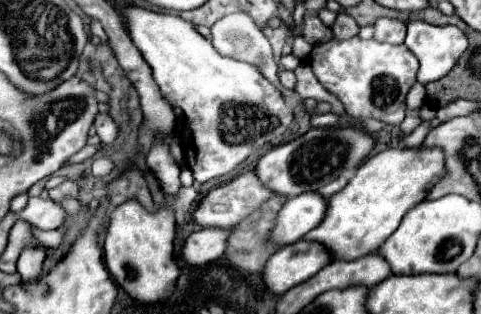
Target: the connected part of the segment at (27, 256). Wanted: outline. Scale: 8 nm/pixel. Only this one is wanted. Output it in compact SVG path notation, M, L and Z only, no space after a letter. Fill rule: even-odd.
M24 249L18 259L18 273L22 277L22 283L34 283L38 277L42 277L44 269L42 263L46 259L46 253L42 249Z

